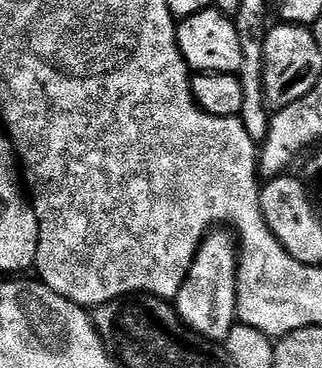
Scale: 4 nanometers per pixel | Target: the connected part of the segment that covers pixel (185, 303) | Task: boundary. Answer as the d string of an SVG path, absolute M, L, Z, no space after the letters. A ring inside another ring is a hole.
M213 230L203 243L190 265L188 279L178 289L174 306L180 315L184 326L189 331L198 333L213 343L223 344L230 329L236 326L236 298L238 297L238 277L236 271L240 268L238 254L238 239L231 230Z

